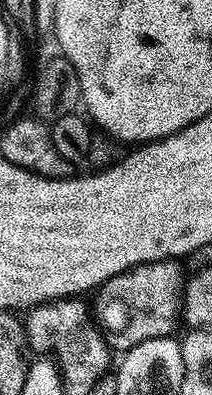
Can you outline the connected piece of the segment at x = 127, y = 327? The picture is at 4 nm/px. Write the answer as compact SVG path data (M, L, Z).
M175 260L171 261L151 261L145 265L134 265L132 268L127 269L125 273L119 273L114 275L108 281L104 282L99 289L95 290L94 298L96 297L96 309L94 305L94 320L104 336L104 342L108 345L109 350L116 351L127 351L138 347L138 343L146 343L146 339L158 339L159 337L169 336L173 332L172 328L175 327L176 321L178 325L178 318L182 313L182 269Z

